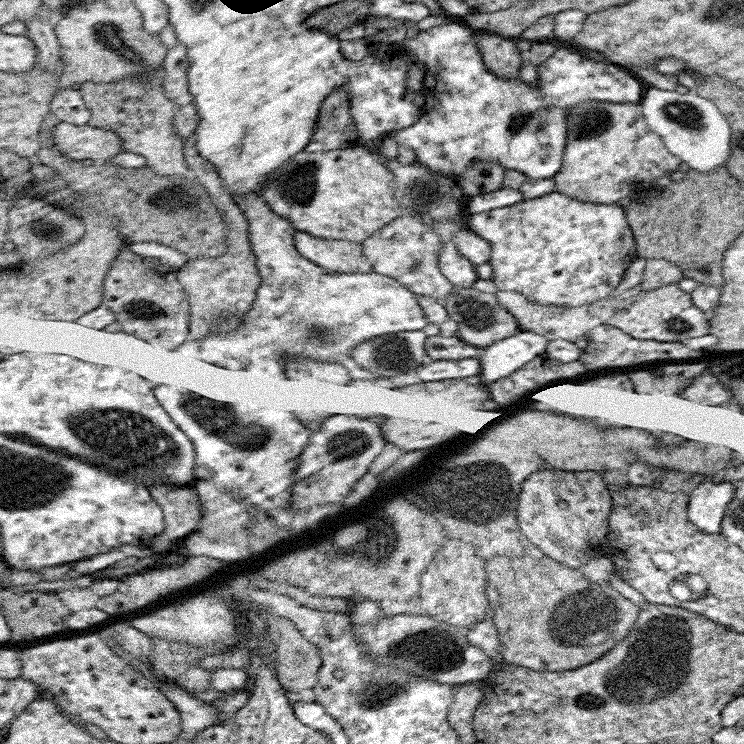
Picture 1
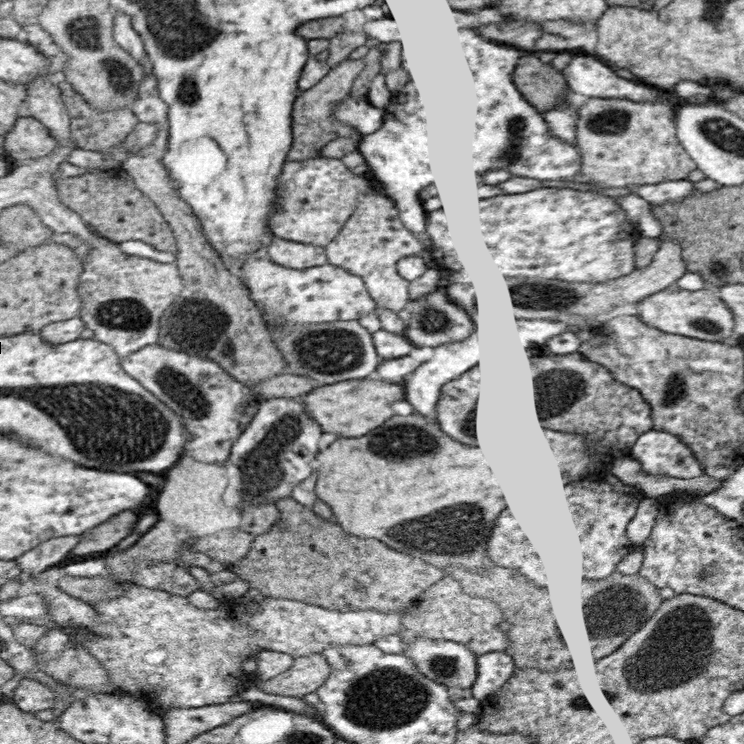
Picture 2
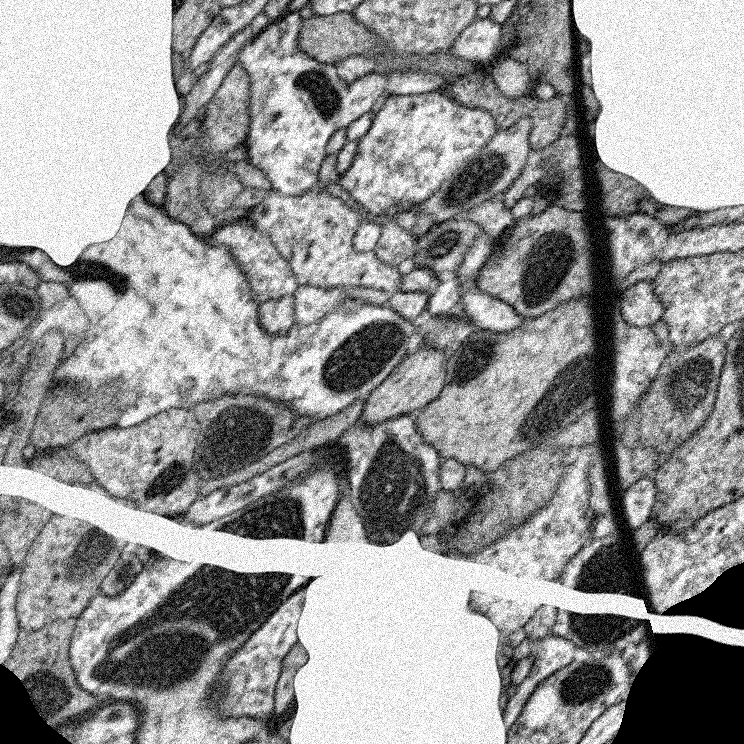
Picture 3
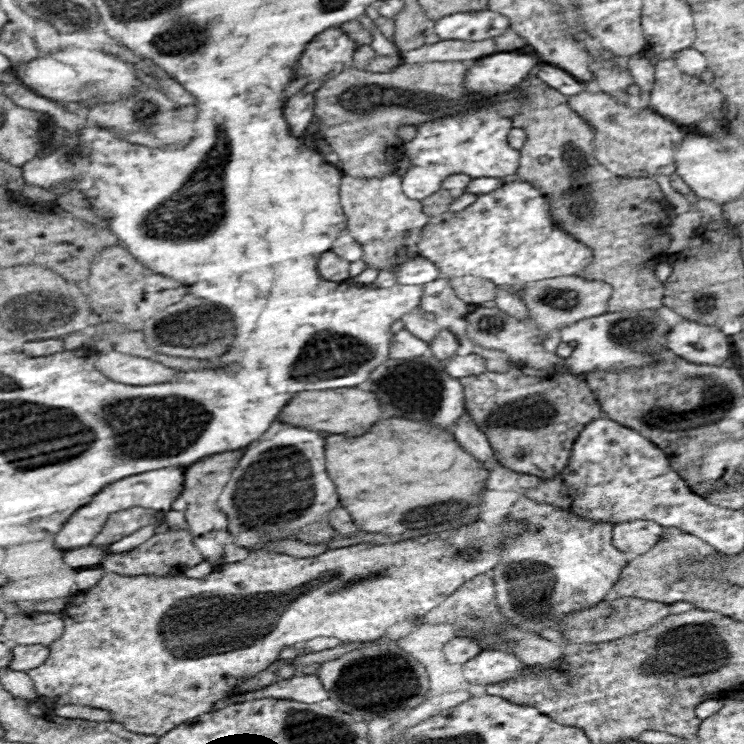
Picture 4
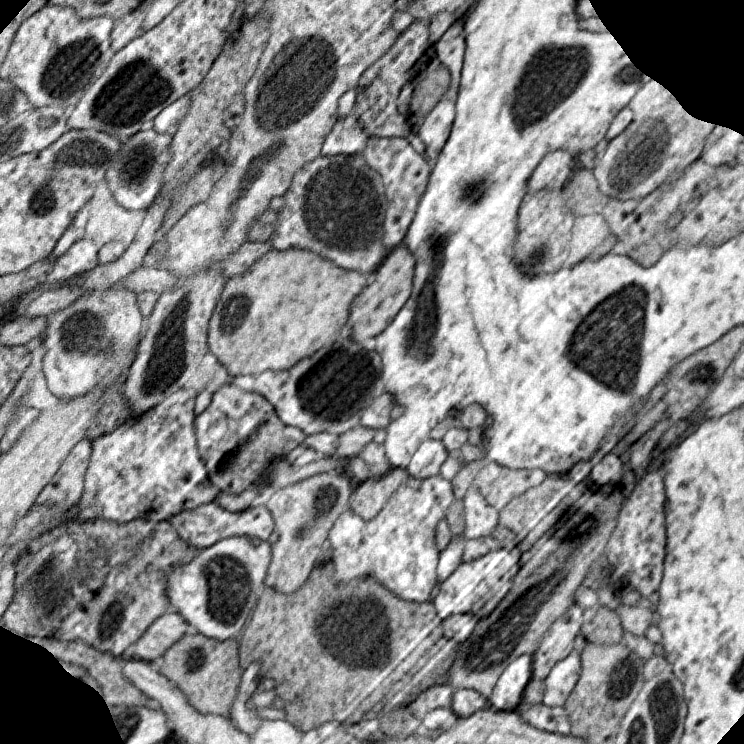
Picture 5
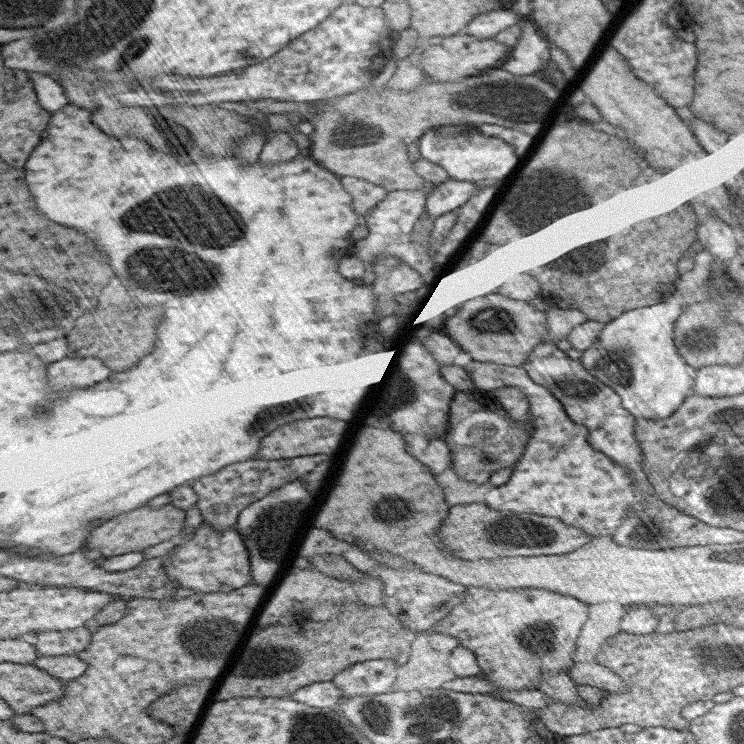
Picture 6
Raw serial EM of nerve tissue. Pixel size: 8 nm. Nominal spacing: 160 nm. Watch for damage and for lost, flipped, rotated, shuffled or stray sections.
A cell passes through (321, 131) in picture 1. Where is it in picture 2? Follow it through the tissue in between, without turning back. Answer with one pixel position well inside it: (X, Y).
(314, 124)

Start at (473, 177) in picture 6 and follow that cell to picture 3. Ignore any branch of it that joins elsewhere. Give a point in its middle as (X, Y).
(298, 104)

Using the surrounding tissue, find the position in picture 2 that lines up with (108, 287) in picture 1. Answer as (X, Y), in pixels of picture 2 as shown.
(91, 292)

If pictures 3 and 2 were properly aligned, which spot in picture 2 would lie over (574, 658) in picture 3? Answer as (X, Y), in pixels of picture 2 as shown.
(312, 717)

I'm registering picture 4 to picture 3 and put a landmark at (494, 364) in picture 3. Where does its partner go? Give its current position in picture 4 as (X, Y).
(433, 446)

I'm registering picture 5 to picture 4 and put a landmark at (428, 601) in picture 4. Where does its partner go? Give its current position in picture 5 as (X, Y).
(163, 262)

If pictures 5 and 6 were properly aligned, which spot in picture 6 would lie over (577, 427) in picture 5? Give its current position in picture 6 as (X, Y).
(281, 177)

